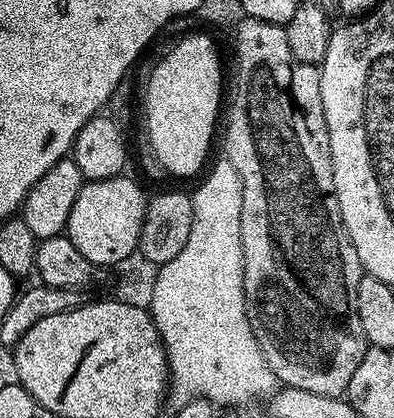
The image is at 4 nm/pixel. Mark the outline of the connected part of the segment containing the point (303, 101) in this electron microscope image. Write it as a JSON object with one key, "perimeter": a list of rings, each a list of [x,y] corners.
{"perimeter":[[[244,16],[242,20],[234,26],[235,31],[235,94],[231,97],[231,110],[226,110],[225,121],[227,117],[227,130],[223,133],[223,149],[225,152],[225,160],[233,163],[233,167],[237,171],[237,175],[241,179],[241,187],[243,188],[243,198],[241,199],[241,247],[243,248],[243,304],[247,311],[247,318],[253,327],[253,335],[257,339],[257,343],[261,347],[261,351],[267,360],[267,366],[273,371],[276,382],[282,383],[288,389],[300,389],[301,391],[313,391],[313,395],[329,395],[330,397],[343,397],[349,387],[349,379],[353,379],[353,371],[357,371],[357,363],[361,363],[361,359],[365,355],[365,351],[369,348],[366,335],[362,331],[361,319],[358,318],[357,291],[358,283],[364,275],[363,264],[357,259],[357,251],[353,247],[353,243],[349,239],[349,235],[343,226],[341,219],[341,211],[339,204],[335,198],[335,188],[333,187],[333,163],[331,162],[331,152],[329,151],[329,131],[325,123],[325,111],[321,107],[321,83],[319,82],[319,70],[314,65],[306,65],[301,63],[293,55],[293,51],[289,51],[289,39],[287,38],[287,30],[282,25],[274,25],[273,23],[265,23],[256,17]]]}

